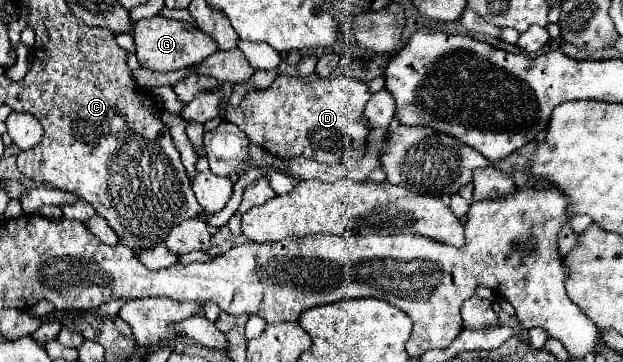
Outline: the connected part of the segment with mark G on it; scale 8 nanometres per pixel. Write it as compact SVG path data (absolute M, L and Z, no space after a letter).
M153 16L135 22L133 40L135 40L135 54L141 68L155 70L155 72L189 68L215 52L215 42L211 42L211 38L207 38L207 34L203 34L201 30L195 30L193 24L183 20L169 20L163 16Z

